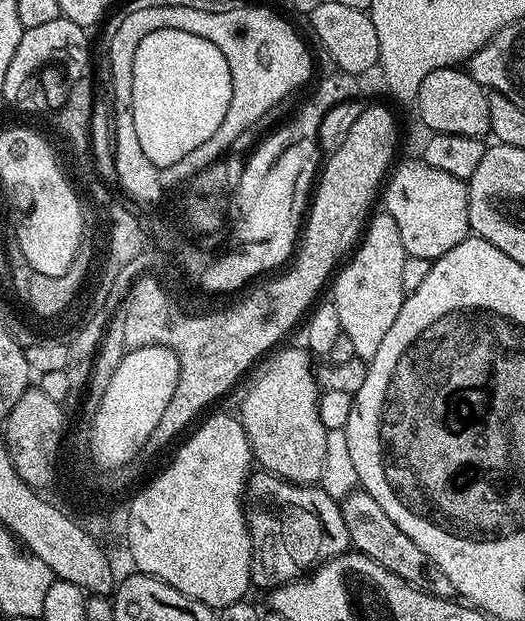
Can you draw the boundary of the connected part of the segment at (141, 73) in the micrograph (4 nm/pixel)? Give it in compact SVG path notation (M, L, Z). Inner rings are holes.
M177 29L154 31L146 35L146 39L138 43L138 51L134 51L131 91L134 133L142 147L141 154L146 155L150 163L167 167L185 158L194 147L201 146L221 126L231 101L230 67L222 51L214 43L199 38L198 35Z

